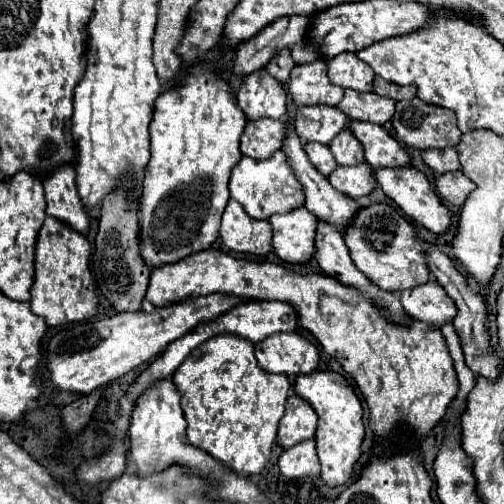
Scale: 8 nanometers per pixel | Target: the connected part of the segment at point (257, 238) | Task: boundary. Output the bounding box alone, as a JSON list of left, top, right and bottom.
[220,198,272,254]

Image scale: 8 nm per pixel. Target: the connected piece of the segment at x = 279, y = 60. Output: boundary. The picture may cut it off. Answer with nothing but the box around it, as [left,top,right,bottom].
[266,48,294,84]

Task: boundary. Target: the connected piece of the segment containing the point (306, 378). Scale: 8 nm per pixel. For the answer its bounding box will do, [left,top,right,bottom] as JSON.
[294,370,364,486]

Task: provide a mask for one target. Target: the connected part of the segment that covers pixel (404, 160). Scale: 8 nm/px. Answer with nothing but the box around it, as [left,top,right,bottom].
[348,120,408,168]

